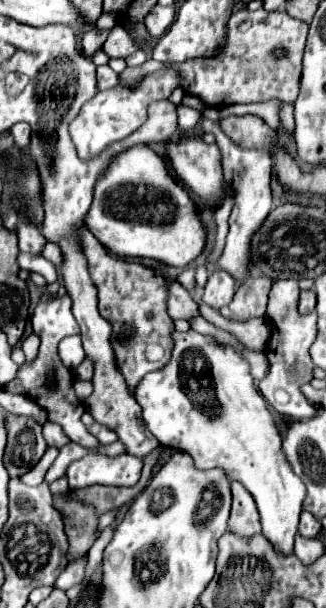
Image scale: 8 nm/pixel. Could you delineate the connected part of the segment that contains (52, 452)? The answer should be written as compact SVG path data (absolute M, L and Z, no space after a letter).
M49 447L49 449L45 451L45 455L41 457L41 461L39 461L29 473L25 473L25 475L21 477L21 483L25 483L25 485L39 485L39 483L43 483L43 477L45 477L45 473L47 473L47 469L51 467L51 463L55 461L57 453L59 453L57 447Z

